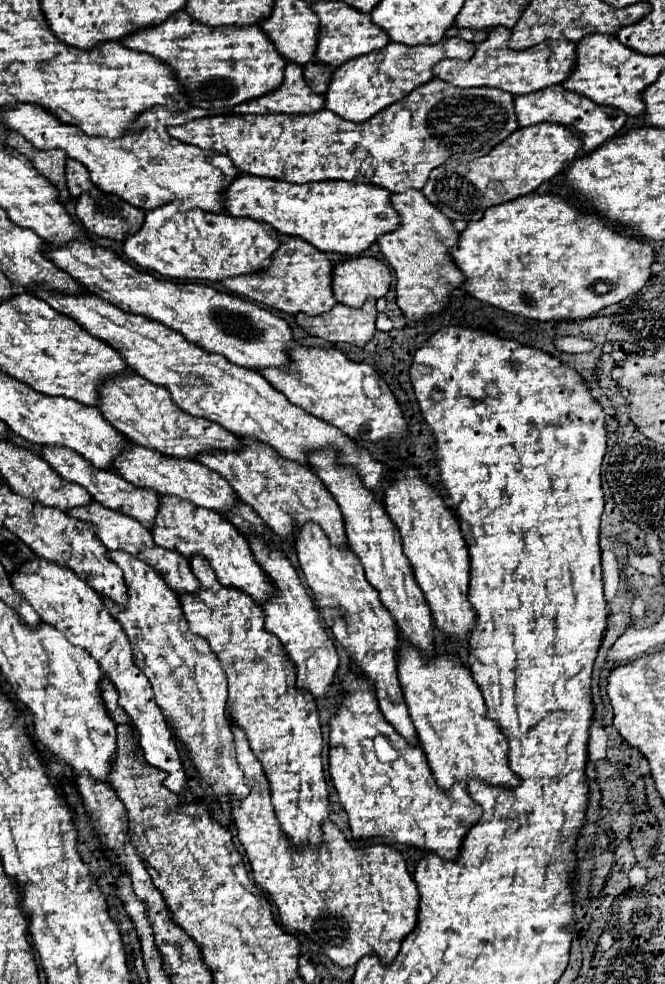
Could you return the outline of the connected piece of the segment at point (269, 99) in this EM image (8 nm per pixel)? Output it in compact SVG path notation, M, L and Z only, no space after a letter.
M288 62L284 82L278 90L234 106L234 114L314 114L324 108L324 96L308 88L302 66Z

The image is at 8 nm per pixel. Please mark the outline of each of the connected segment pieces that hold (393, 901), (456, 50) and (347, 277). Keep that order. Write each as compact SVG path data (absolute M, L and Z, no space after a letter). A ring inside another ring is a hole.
M230 716L228 722L236 738L238 764L250 788L246 798L234 800L232 818L248 854L254 880L270 894L282 924L324 944L326 956L340 968L354 966L362 956L372 952L384 962L392 962L400 950L400 942L416 926L420 900L400 850L388 844L354 848L332 820L322 824L324 836L318 848L296 850L280 830L270 802L270 784L246 740L246 732Z
M444 38L434 46L406 46L406 44L390 42L382 50L374 50L370 54L358 56L336 68L326 92L326 108L336 112L344 120L366 122L380 110L402 100L418 86L430 82L434 78L432 72L434 64L438 64L444 58L468 60L474 56L474 48L476 48L474 44L462 38Z
M370 256L350 258L334 266L334 296L340 304L350 308L360 308L368 298L384 298L390 284L390 268Z

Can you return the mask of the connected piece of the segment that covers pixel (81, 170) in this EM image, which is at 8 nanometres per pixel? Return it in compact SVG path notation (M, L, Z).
M72 158L66 160L66 184L74 198L78 198L82 192L88 192L90 188L94 188L94 184L88 176L88 170L78 160L72 160Z

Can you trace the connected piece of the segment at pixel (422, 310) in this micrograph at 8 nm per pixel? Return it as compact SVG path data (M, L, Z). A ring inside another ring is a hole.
M408 190L404 194L394 194L392 196L392 206L400 214L402 226L396 232L380 236L378 244L380 244L380 250L382 250L384 258L390 262L392 270L396 272L396 302L398 302L398 308L402 310L402 314L408 320L422 322L428 314L440 314L442 310L446 310L448 304L450 304L450 292L456 290L458 286L462 286L464 280L466 280L462 270L458 270L458 266L454 264L454 260L450 256L450 248L458 242L460 234L454 230L452 220L446 218L440 210L436 210L420 190Z

